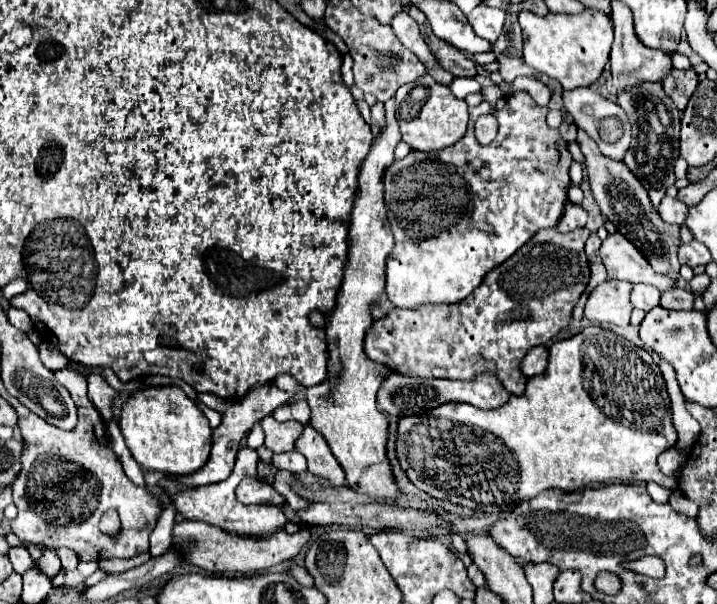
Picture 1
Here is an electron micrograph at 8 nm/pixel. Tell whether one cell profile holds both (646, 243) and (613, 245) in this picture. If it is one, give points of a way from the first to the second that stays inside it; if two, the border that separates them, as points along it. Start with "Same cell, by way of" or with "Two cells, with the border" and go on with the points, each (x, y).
Two cells, with the border (617, 233), (623, 234), (632, 242), (658, 274), (677, 279)

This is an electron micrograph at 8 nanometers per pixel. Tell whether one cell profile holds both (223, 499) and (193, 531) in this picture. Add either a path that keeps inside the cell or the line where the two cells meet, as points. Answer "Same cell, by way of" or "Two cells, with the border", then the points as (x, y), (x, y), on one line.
Two cells, with the border (185, 519), (204, 521), (209, 525), (221, 528), (225, 533), (237, 534), (253, 539), (272, 537), (278, 531), (278, 528), (284, 527)

